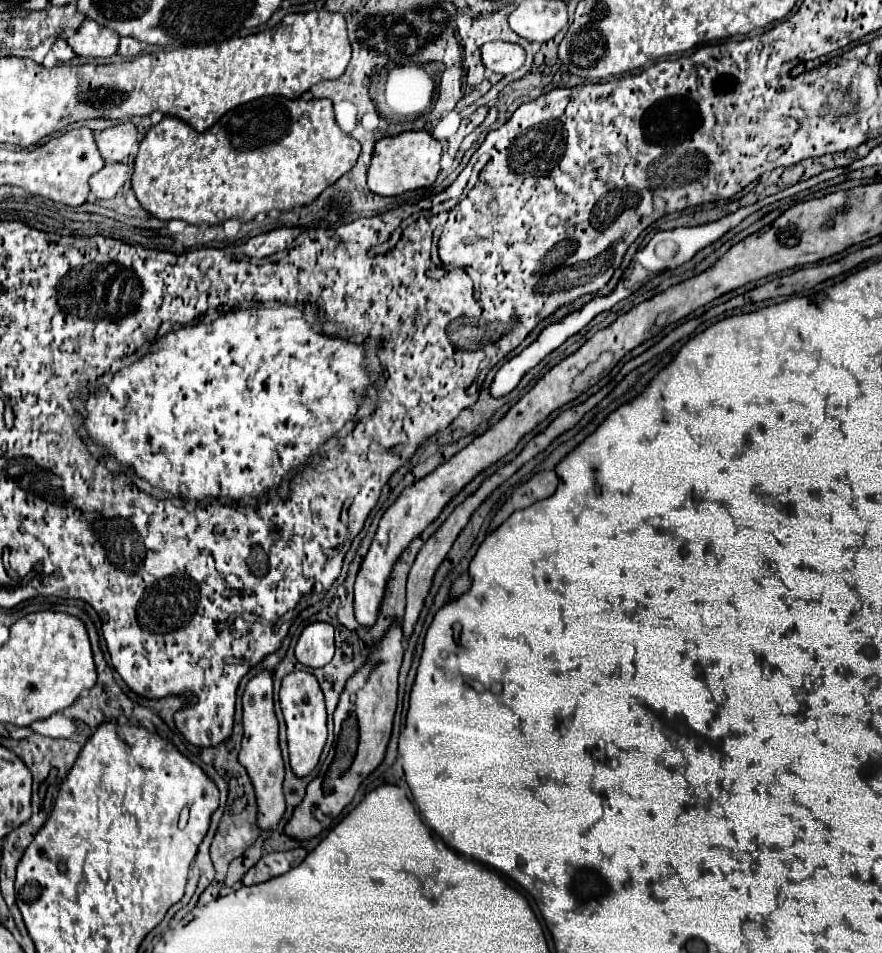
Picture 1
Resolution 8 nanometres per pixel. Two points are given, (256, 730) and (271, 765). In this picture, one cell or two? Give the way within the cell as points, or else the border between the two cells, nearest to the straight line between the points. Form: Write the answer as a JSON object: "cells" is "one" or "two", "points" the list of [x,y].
{"cells":"one","points":[[264,748]]}

